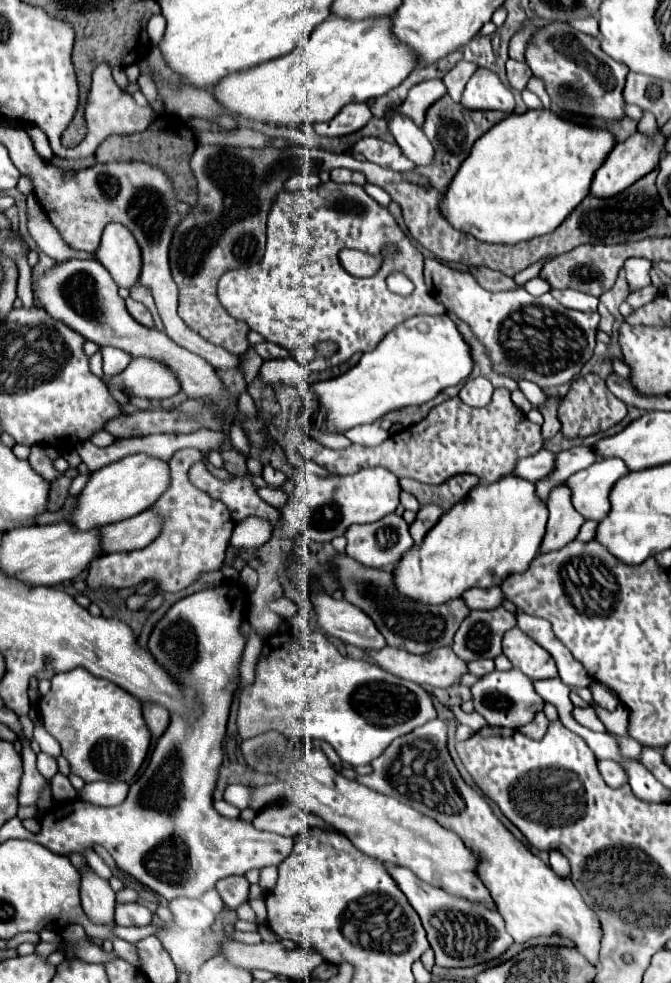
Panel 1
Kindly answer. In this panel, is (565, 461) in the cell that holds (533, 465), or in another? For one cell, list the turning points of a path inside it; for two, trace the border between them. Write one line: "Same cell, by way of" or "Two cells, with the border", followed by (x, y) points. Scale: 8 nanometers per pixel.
Two cells, with the border (535, 483), (544, 481), (546, 478), (551, 477), (553, 471), (555, 470), (557, 453)

